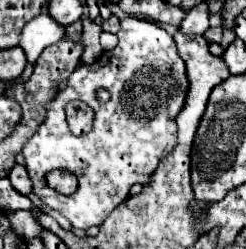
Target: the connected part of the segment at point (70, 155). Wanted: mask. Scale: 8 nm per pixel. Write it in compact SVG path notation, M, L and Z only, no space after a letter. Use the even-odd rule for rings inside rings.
M125 17L121 21L117 47L103 53L95 63L81 65L71 73L67 87L59 95L55 95L53 101L49 101L45 121L37 127L33 137L25 143L21 153L27 163L27 173L33 181L33 193L37 193L41 197L41 201L47 209L61 213L77 229L87 231L93 225L97 225L97 227L103 225L107 215L129 197L129 189L135 183L141 183L141 185L147 183L149 177L153 175L153 171L157 169L159 161L163 157L167 157L171 153L171 149L177 145L175 117L185 103L187 87L189 87L189 81L185 75L185 63L177 55L173 37L167 31L163 31L157 23ZM99 87L105 87L111 93L111 99L107 103L99 103L95 99ZM73 99L85 101L97 113L97 121L93 121L93 129L85 137L75 137L69 131L69 125L65 121L63 107ZM53 169L69 169L73 175L77 175L79 187L73 195L59 195L55 189L51 189L49 185L43 183L45 175Z

